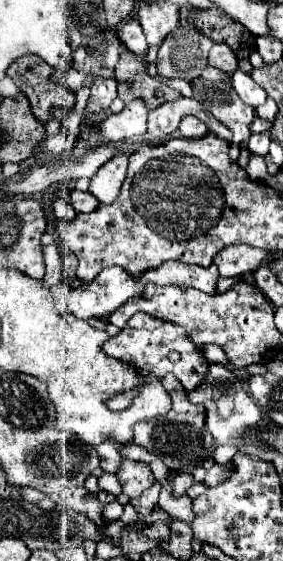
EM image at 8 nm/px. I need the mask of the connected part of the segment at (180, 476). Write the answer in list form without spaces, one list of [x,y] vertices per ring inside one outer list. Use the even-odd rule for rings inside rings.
[[[170,471],[170,485],[172,485],[172,493],[174,497],[182,497],[186,495],[186,491],[194,485],[194,479],[190,473],[180,473],[180,471]]]

